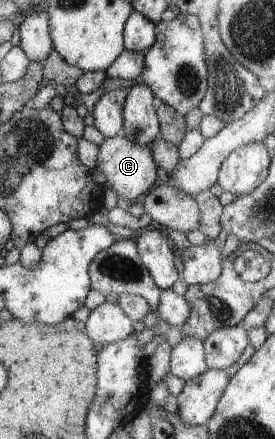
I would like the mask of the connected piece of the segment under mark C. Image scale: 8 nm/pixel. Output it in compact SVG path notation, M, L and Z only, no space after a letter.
M122 134L105 138L104 142L99 145L97 170L106 176L106 187L115 190L117 196L122 196L126 200L136 200L138 196L146 194L158 180L156 175L158 166L150 148L139 145Z

